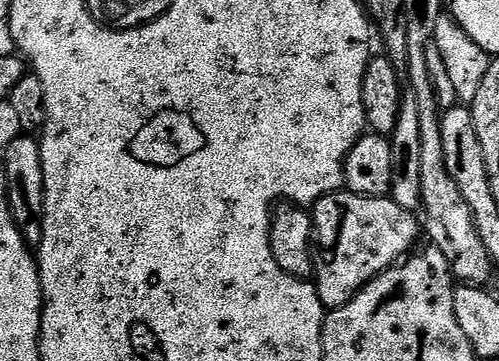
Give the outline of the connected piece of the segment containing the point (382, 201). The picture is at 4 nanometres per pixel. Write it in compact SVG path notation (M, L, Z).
M349 190L330 192L312 205L314 235L312 237L312 255L314 257L314 275L312 283L318 292L320 302L328 310L348 303L369 280L394 267L415 251L414 243L420 236L420 220L415 213L396 206L389 196L361 196Z

